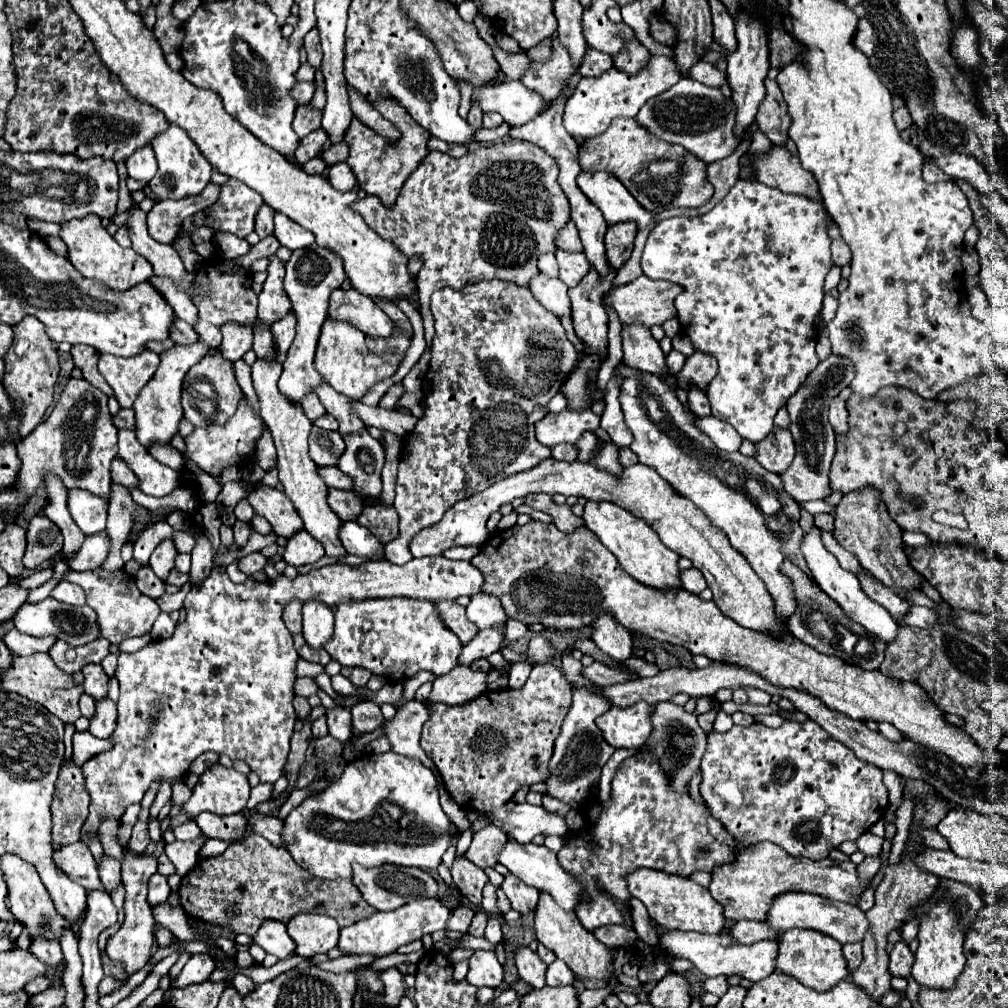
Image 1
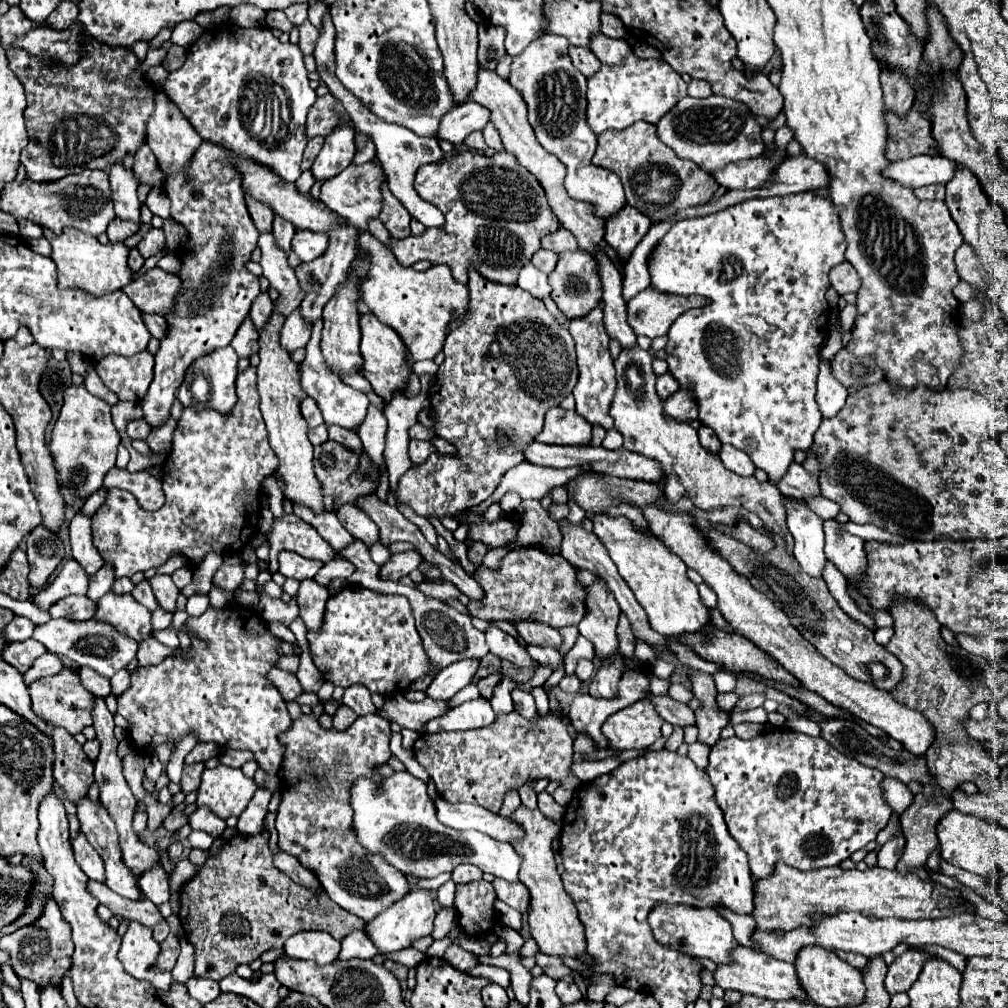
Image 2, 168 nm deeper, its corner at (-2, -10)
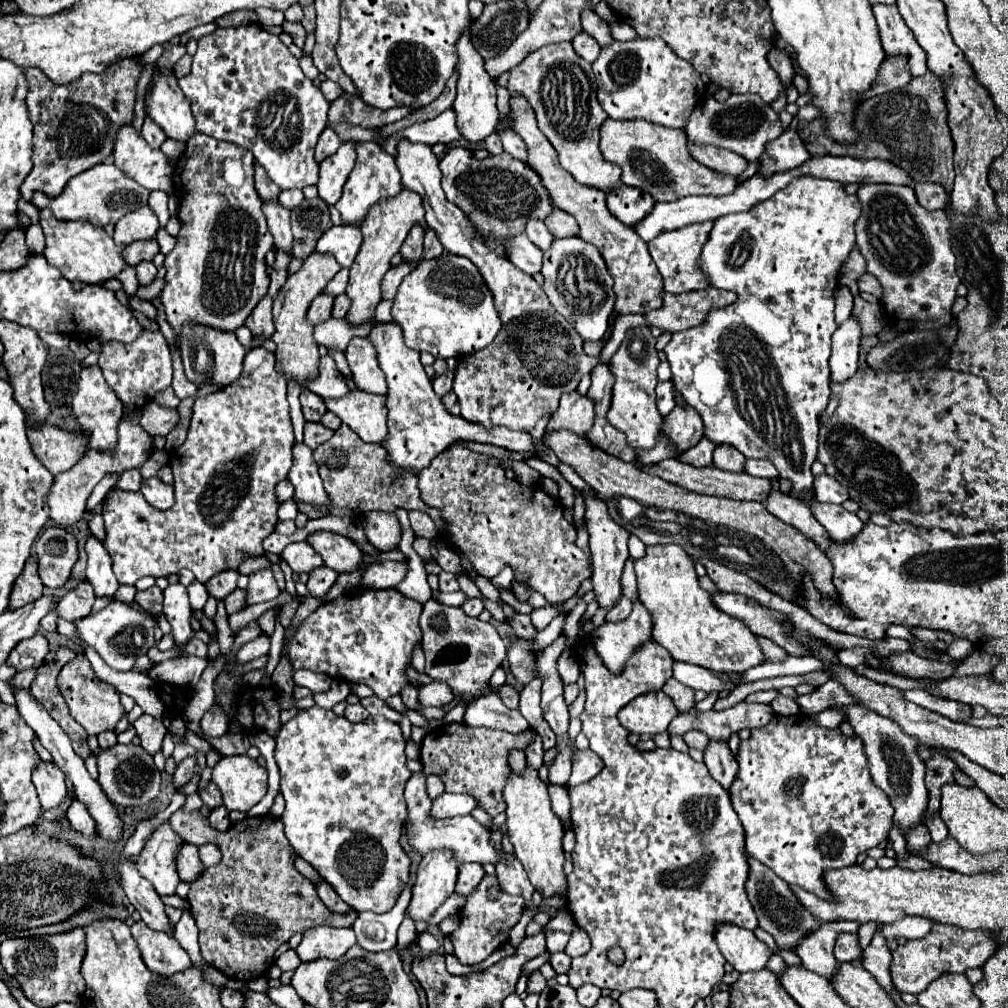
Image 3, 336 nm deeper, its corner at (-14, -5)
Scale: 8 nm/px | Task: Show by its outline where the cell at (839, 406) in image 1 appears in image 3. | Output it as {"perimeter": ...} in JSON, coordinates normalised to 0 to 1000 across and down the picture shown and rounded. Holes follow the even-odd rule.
{"perimeter":[[[847,313],[831,322],[825,332],[825,354],[823,354],[823,376],[839,378],[851,366],[851,346],[855,336],[855,324]]]}

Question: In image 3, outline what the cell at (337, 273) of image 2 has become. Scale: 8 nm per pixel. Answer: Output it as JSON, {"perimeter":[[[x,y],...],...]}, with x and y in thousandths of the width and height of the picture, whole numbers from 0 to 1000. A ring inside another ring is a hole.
{"perimeter":[[[353,144],[353,164],[349,172],[345,174],[345,180],[341,184],[339,197],[333,201],[333,207],[339,213],[339,219],[343,223],[357,223],[367,207],[375,197],[385,197],[391,195],[399,188],[397,182],[397,170],[391,162],[391,156],[385,152],[379,152],[375,144]]]}

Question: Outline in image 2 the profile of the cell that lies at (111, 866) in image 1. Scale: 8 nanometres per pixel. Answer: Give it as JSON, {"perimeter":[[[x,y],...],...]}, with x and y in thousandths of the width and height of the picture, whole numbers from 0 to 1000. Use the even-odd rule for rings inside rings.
{"perimeter":[[[79,825],[75,829],[75,833],[71,835],[73,847],[75,847],[75,855],[81,861],[81,865],[89,871],[89,873],[97,873],[97,875],[105,875],[105,863],[103,863],[103,855],[97,849],[97,845],[87,837],[85,829]]]}

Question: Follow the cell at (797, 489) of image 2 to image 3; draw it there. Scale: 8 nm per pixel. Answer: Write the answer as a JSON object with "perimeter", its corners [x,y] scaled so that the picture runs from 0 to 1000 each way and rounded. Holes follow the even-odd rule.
{"perimeter":[[[812,471],[808,475],[808,485],[810,485],[810,495],[817,497],[817,499],[837,499],[841,493],[841,487],[827,477],[827,473],[823,471]]]}

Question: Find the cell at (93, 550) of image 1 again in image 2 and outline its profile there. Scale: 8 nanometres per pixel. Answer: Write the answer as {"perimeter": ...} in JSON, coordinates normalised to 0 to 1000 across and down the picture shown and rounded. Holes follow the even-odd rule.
{"perimeter":[[[69,554],[62,562],[56,575],[48,583],[42,583],[40,587],[36,587],[36,599],[40,603],[48,605],[50,599],[58,597],[60,593],[65,593],[69,589],[85,589],[87,579],[89,579],[89,573],[87,573],[83,562],[77,556]]]}

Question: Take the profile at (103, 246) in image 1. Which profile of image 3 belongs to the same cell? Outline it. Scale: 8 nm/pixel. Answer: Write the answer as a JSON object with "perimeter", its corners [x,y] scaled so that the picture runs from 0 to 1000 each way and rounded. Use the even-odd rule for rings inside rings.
{"perimeter":[[[40,207],[40,225],[46,235],[42,253],[50,263],[58,265],[67,279],[79,277],[85,281],[101,281],[105,277],[113,277],[123,265],[127,265],[119,253],[123,245],[115,243],[101,225],[95,225],[89,219],[60,219],[50,211],[50,207]]]}

